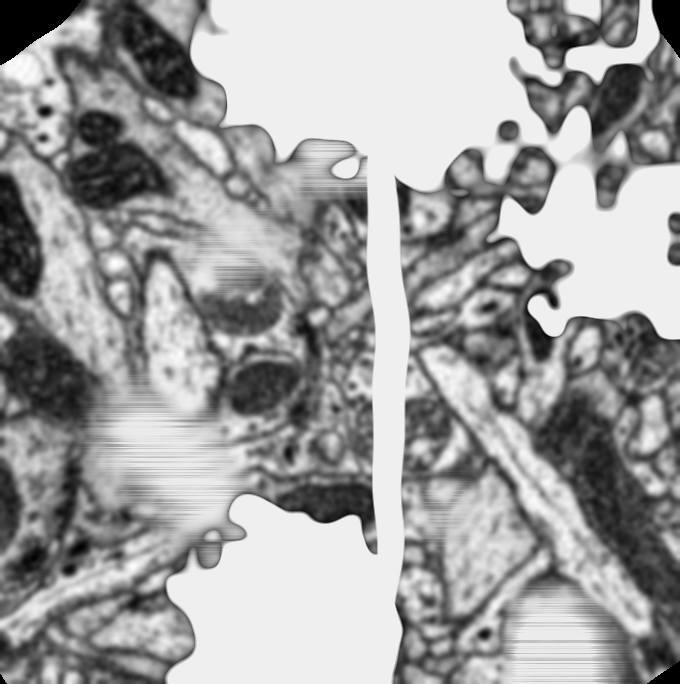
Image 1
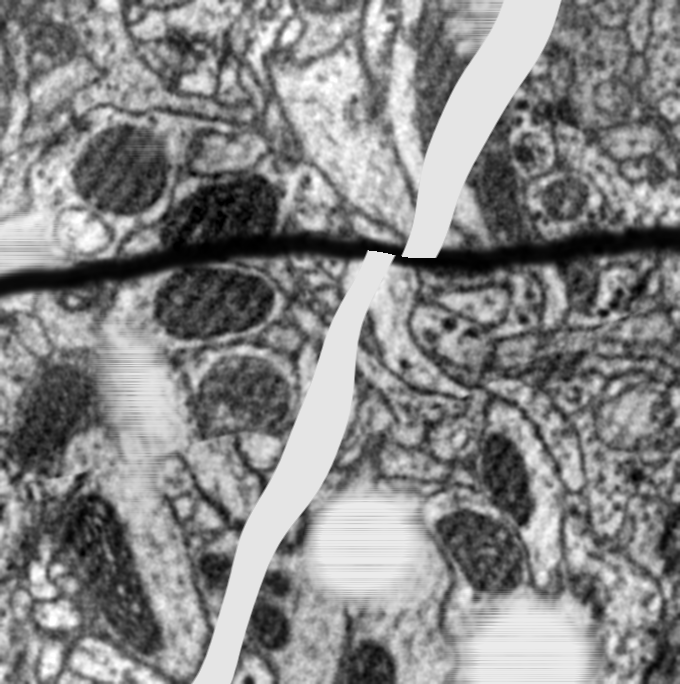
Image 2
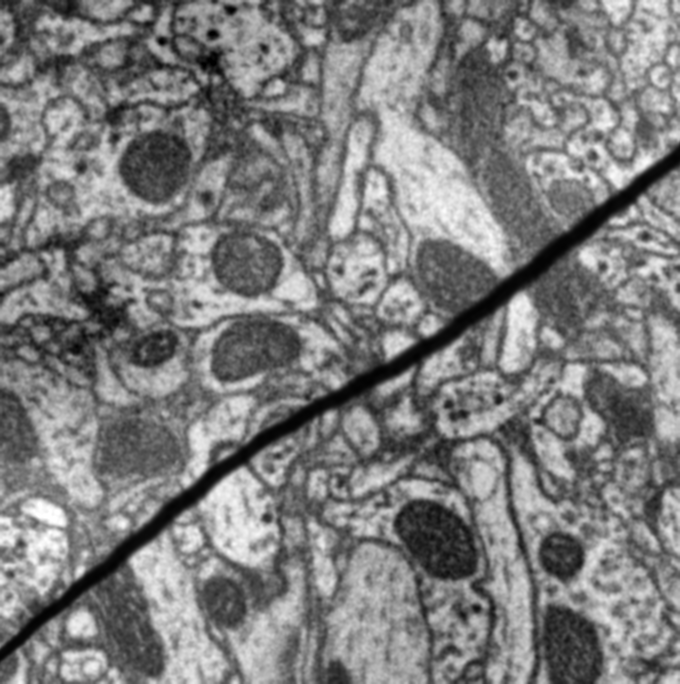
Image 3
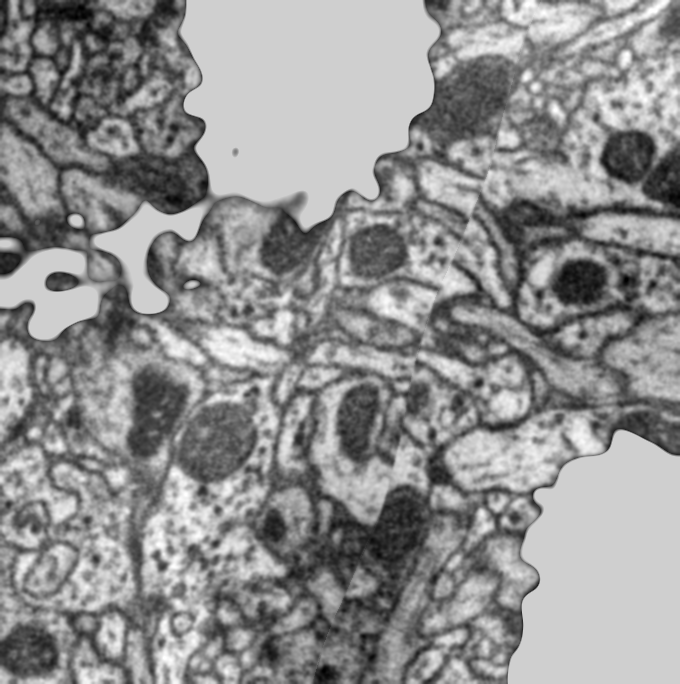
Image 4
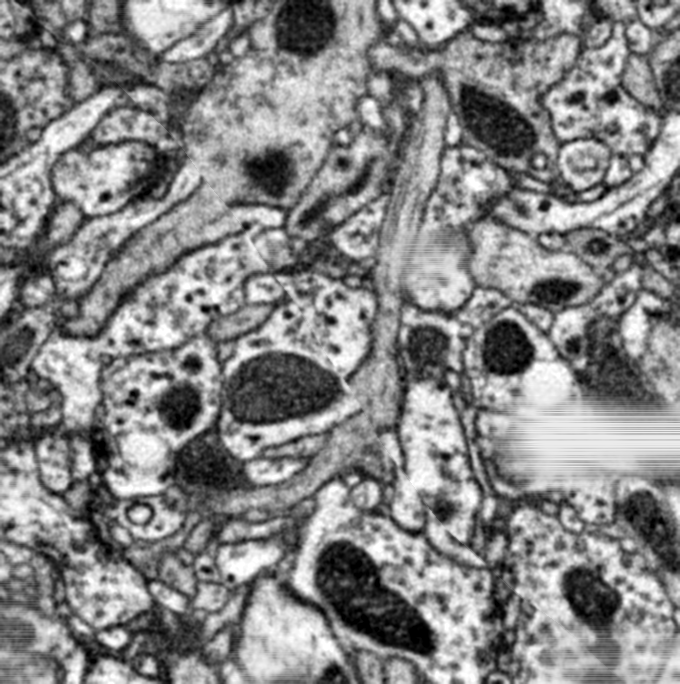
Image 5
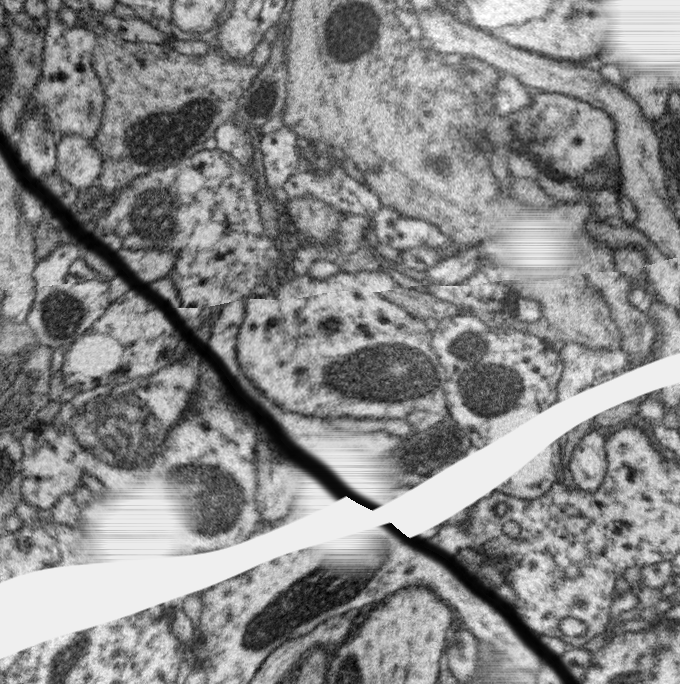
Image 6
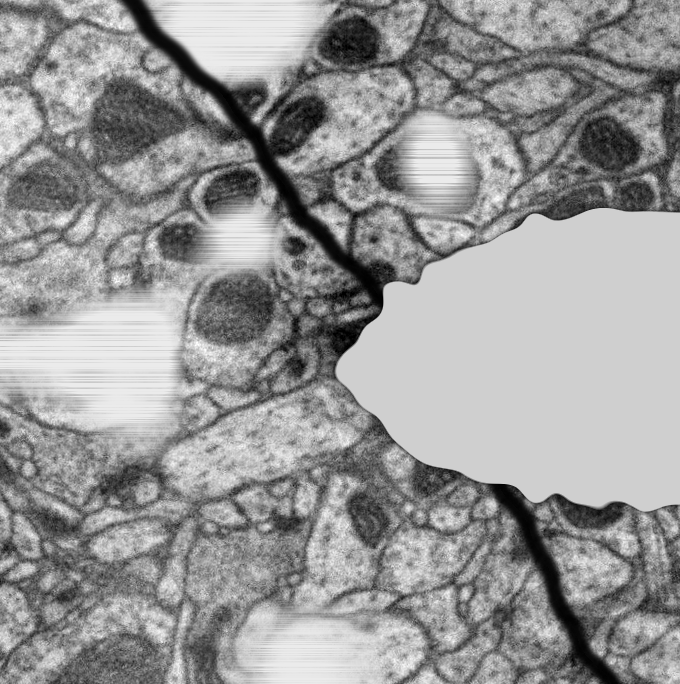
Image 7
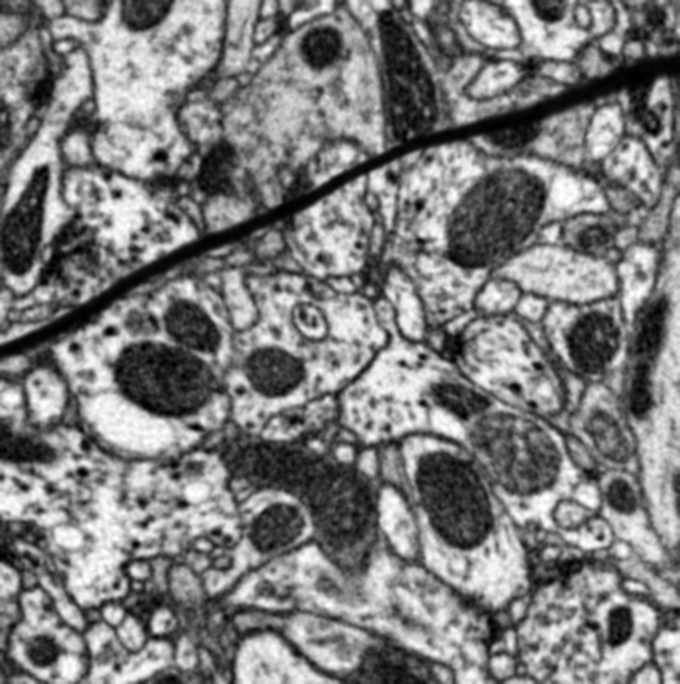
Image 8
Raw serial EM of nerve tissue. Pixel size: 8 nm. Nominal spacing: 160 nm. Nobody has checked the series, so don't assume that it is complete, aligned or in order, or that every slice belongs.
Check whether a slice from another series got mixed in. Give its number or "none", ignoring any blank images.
7

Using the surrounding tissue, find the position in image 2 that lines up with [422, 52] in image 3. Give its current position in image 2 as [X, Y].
[381, 59]

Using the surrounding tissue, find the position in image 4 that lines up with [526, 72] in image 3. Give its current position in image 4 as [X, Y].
[108, 106]

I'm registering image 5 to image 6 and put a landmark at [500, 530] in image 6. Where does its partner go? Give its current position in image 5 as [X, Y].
[168, 526]

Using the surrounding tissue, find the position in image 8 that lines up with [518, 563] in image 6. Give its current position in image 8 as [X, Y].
[136, 533]

